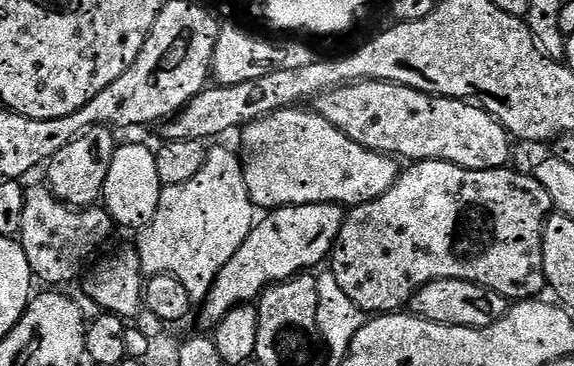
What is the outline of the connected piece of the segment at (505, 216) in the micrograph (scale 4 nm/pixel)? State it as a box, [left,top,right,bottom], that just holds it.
[330,161,554,315]

